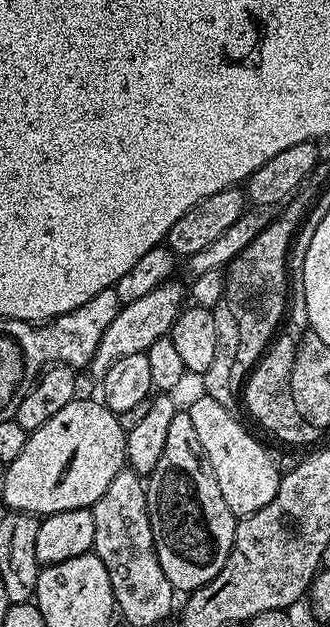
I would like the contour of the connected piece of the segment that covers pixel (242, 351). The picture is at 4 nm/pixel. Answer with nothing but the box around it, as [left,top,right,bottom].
[223,196,310,391]

